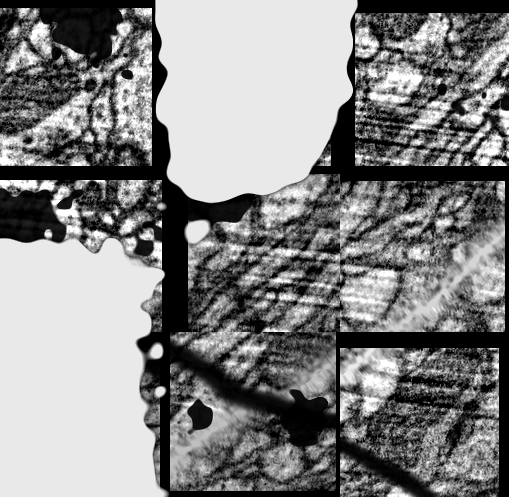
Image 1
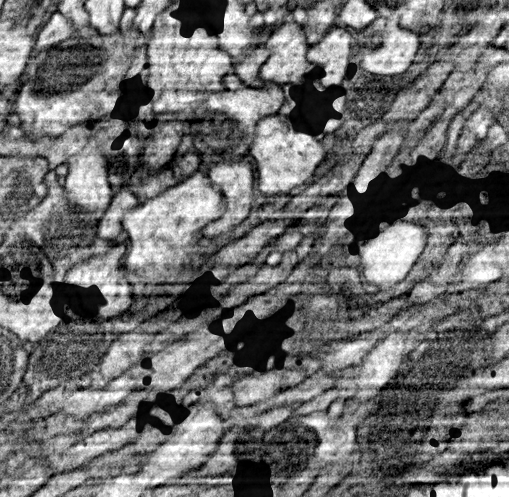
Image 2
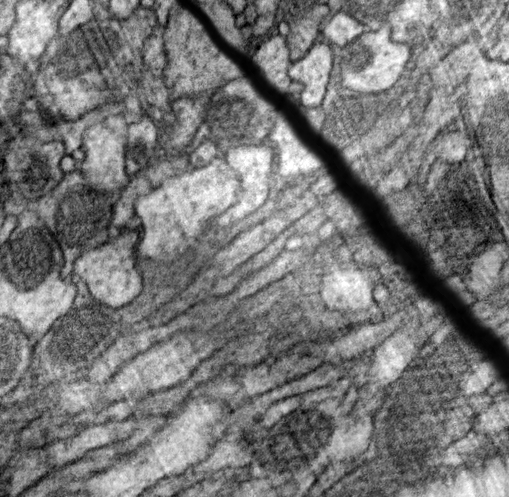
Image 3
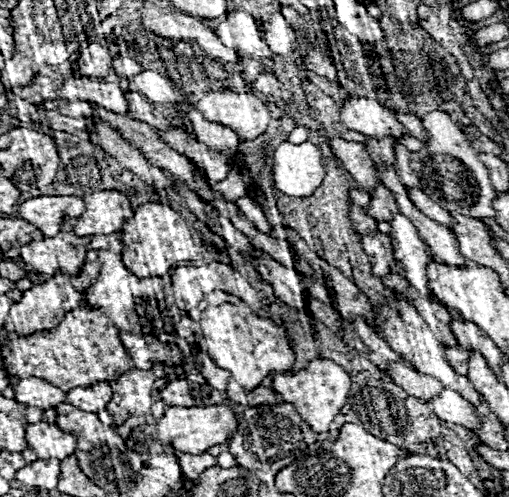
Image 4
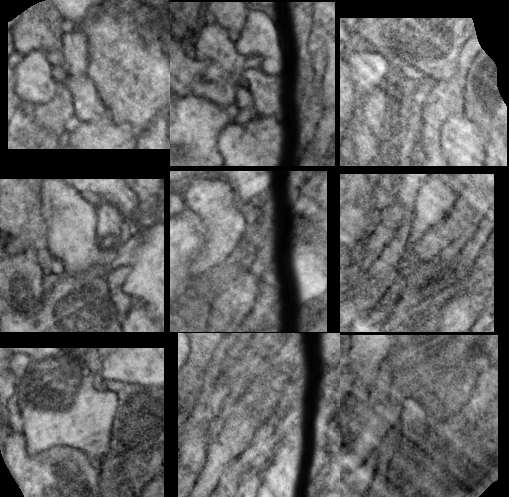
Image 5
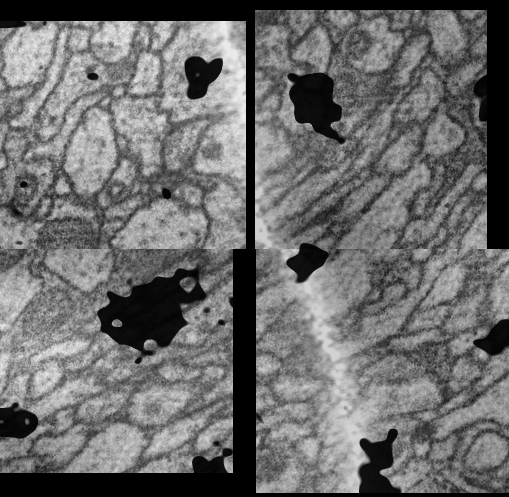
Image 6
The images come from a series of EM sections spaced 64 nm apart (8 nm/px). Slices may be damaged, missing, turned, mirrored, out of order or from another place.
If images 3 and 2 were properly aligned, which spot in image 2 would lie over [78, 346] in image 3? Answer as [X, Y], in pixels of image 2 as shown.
[71, 356]

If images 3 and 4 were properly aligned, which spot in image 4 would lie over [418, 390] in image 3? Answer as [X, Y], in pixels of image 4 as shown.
[382, 78]

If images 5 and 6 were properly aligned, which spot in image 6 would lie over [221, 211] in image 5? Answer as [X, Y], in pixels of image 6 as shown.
[231, 223]

